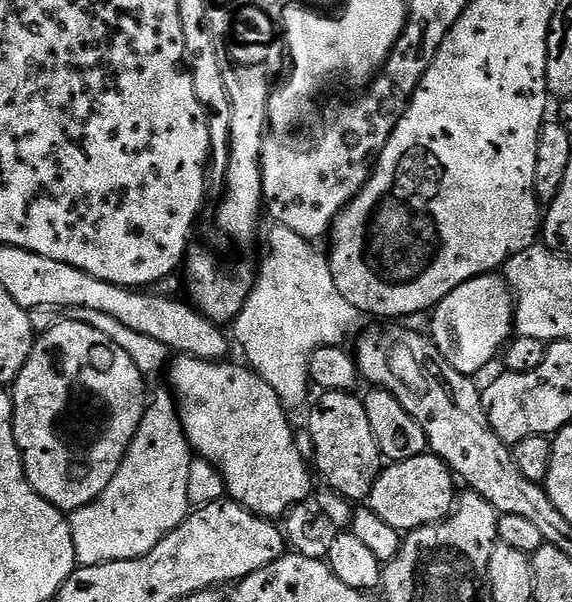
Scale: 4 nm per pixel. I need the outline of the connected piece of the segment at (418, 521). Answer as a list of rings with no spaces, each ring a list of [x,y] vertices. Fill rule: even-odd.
[[[421,453],[416,459],[387,464],[379,473],[368,498],[368,508],[376,511],[388,527],[399,531],[419,529],[450,516],[456,504],[456,478],[446,464],[433,453]]]

